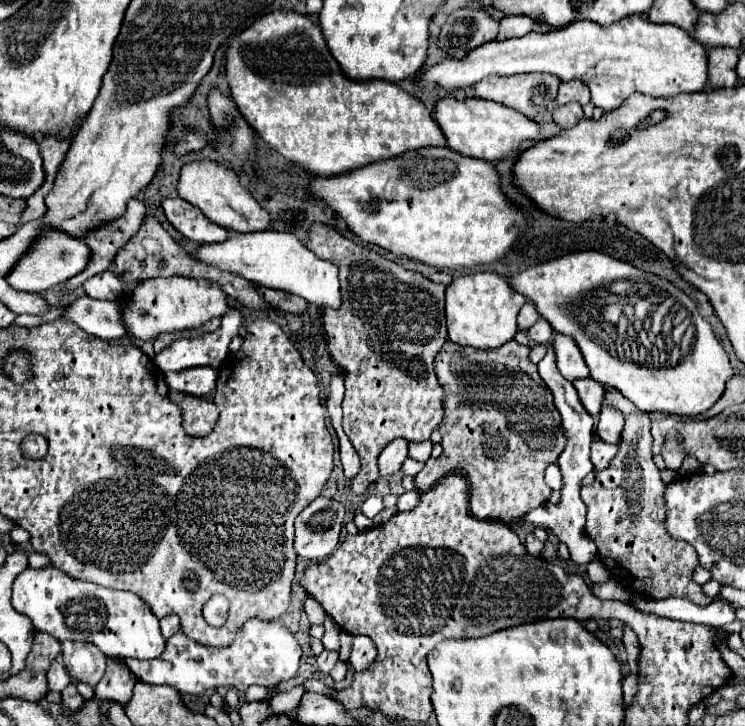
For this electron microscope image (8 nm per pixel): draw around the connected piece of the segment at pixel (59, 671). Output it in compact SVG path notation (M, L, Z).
M53 662L53 666L49 668L49 690L63 692L69 684L71 684L71 676L67 674L67 670L59 662Z

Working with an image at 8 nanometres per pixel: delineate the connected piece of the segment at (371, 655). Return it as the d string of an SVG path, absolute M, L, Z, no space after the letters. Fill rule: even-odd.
M353 636L353 642L351 642L351 666L357 670L357 672L363 672L367 668L373 666L377 658L377 648L373 644L371 638L367 636Z

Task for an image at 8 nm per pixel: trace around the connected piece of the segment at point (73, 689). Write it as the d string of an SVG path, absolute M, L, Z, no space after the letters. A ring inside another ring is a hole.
M73 682L71 686L69 686L69 690L67 692L63 692L61 694L63 696L63 704L69 708L69 710L79 710L81 706L83 706L83 696L77 692L77 684Z

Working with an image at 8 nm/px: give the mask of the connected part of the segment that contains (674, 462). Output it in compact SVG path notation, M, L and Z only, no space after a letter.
M667 440L667 442L663 444L661 456L665 458L665 462L667 462L667 466L669 466L671 470L679 470L679 466L681 466L683 458L687 456L687 452L683 450L683 446L681 446L679 442L675 442L675 440Z

